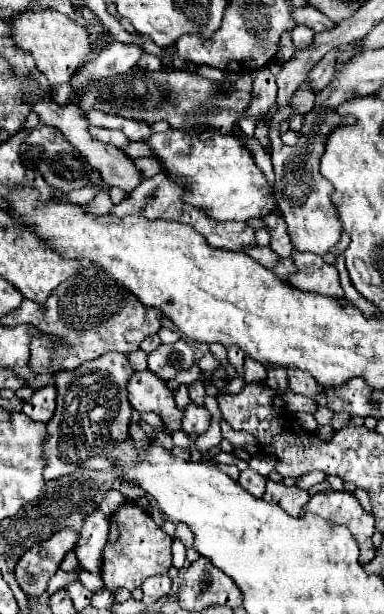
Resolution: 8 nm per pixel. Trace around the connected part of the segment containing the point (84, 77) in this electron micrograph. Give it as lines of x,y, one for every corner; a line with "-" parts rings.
109,42
97,56
93,56
81,68
81,74
73,78
71,86
75,92
79,92
79,88
91,80
101,80
101,78
129,72
143,54
145,54
145,50
139,44

